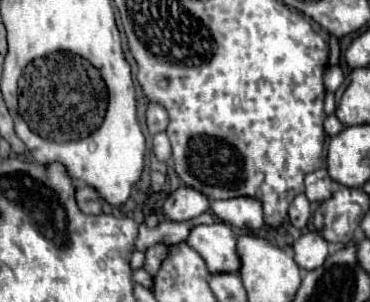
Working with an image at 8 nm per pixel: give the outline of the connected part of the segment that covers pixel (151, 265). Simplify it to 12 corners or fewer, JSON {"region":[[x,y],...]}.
{"region":[[155,243],[145,251],[145,271],[157,275],[169,245]]}

